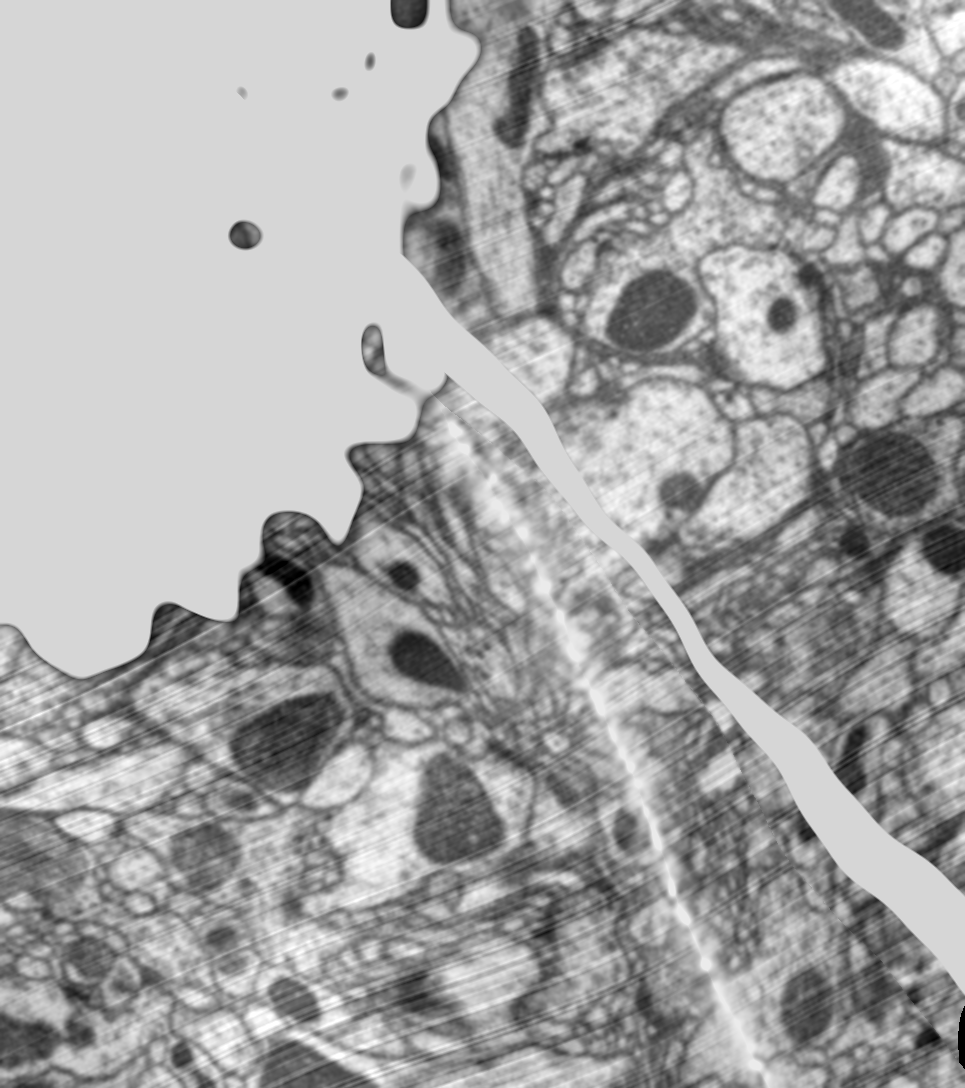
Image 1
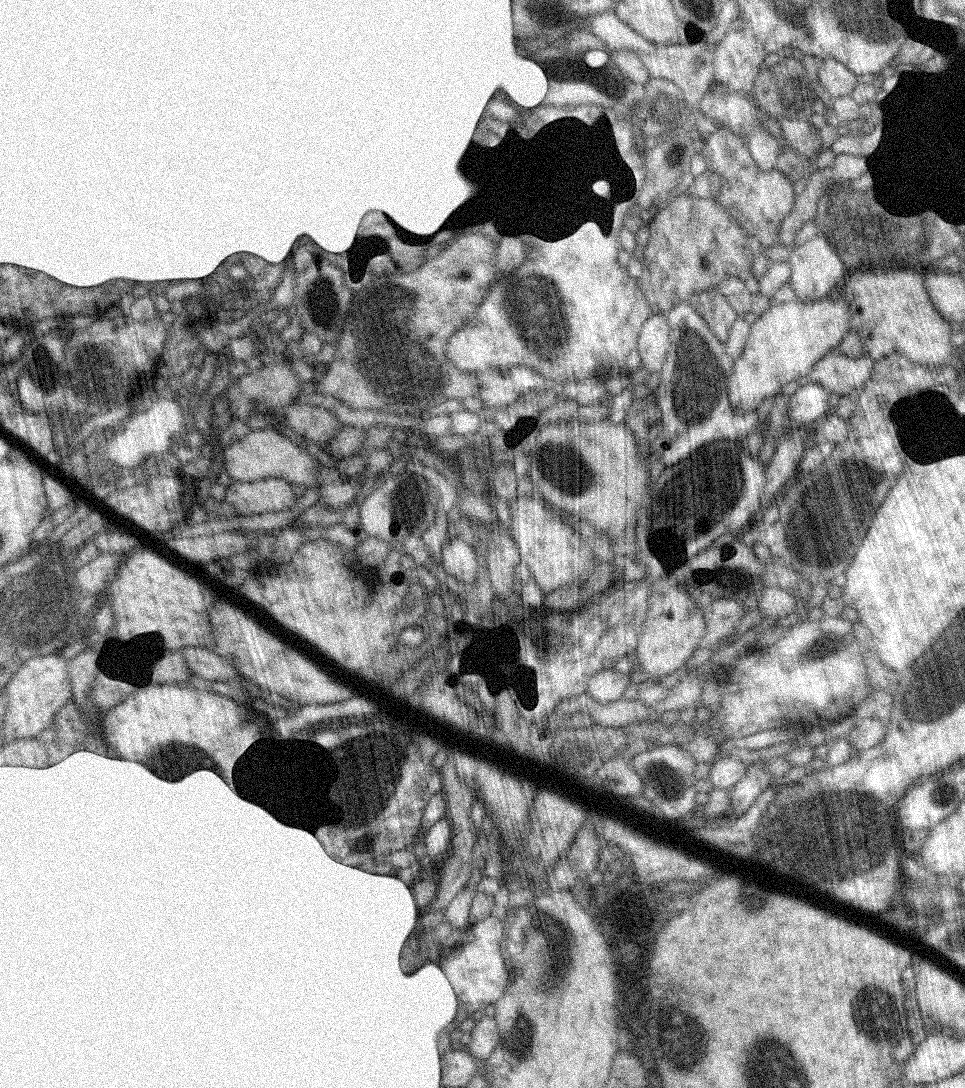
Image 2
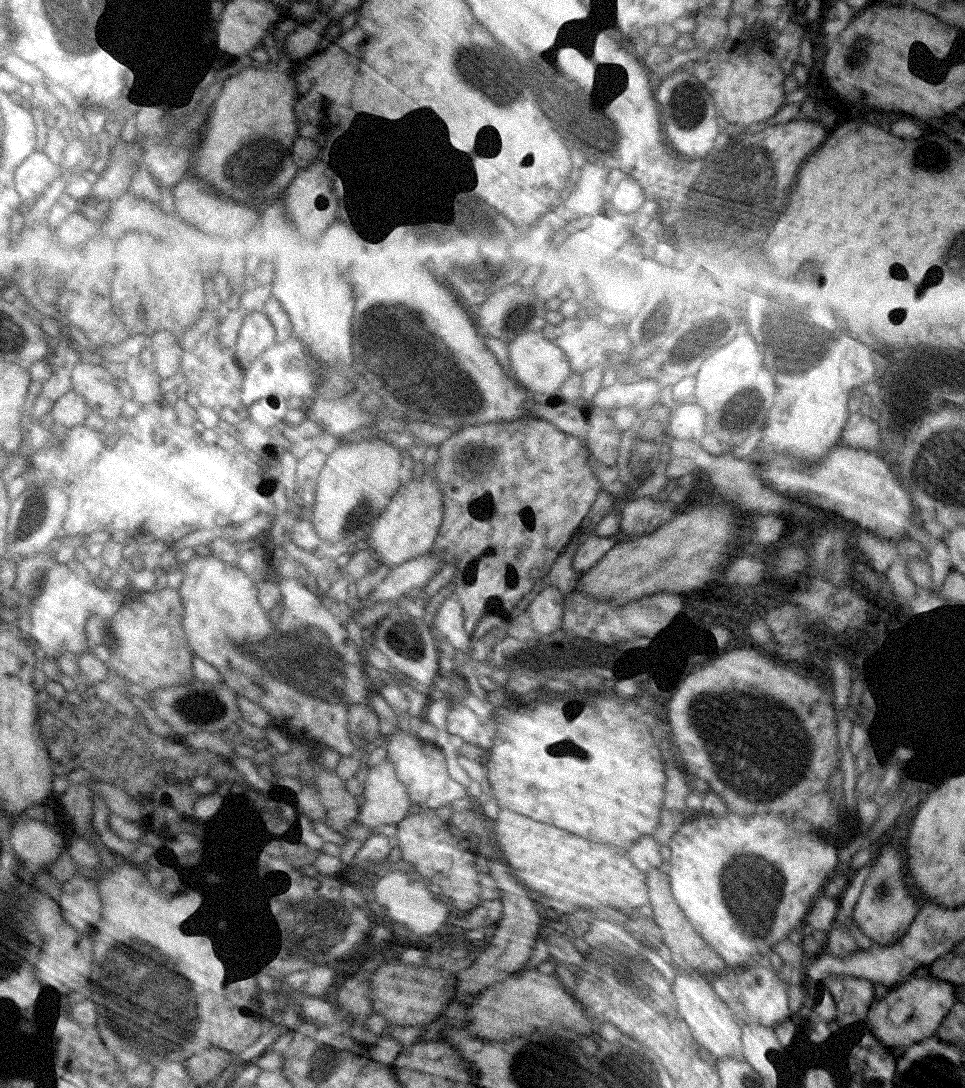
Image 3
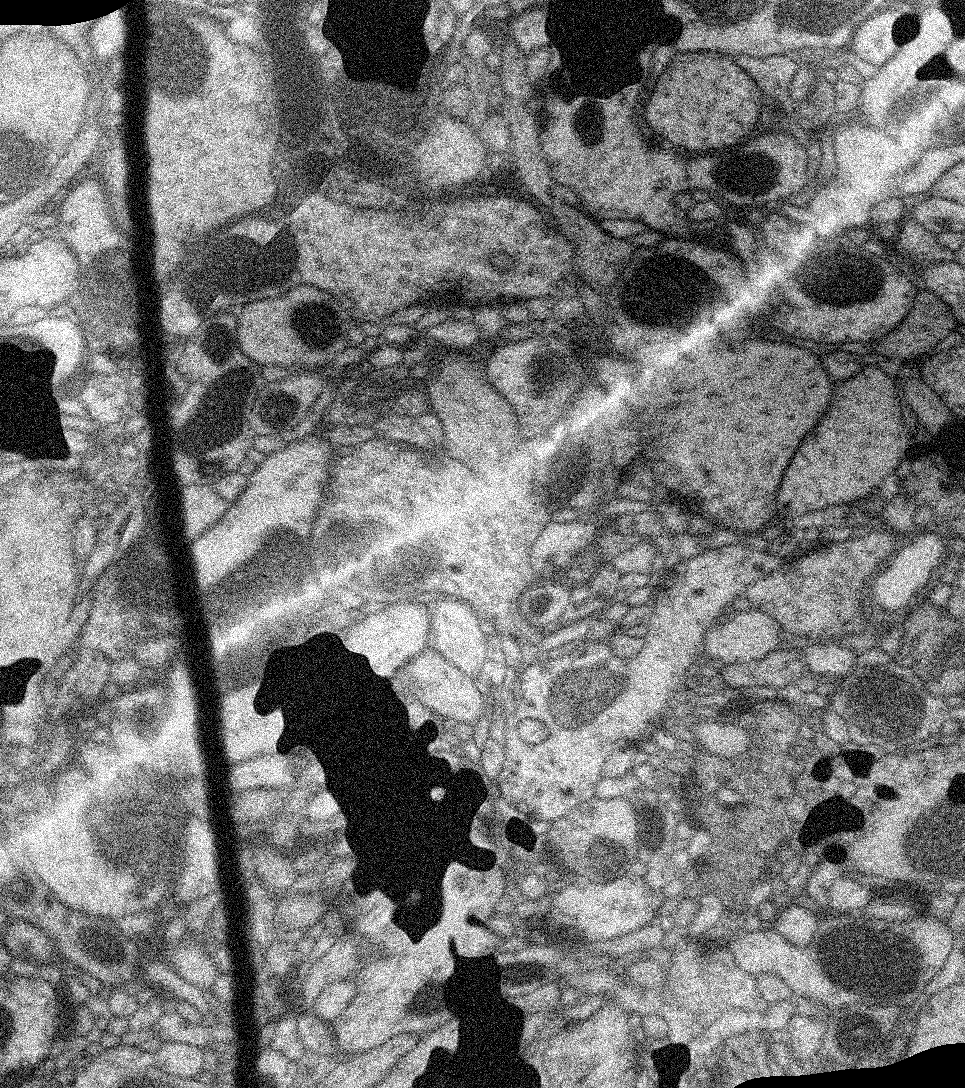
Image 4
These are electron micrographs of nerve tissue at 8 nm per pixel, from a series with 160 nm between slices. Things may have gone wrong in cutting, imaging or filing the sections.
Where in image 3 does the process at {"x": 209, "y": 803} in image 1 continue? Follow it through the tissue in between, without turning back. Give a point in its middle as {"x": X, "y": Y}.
{"x": 257, "y": 335}

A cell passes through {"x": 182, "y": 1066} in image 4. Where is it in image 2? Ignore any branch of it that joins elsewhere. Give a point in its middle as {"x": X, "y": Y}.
{"x": 835, "y": 79}

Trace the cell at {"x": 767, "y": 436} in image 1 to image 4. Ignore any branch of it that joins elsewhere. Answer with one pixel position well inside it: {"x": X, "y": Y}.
{"x": 862, "y": 436}

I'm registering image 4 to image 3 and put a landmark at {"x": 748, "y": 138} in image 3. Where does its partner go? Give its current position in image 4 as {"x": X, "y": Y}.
{"x": 73, "y": 276}

